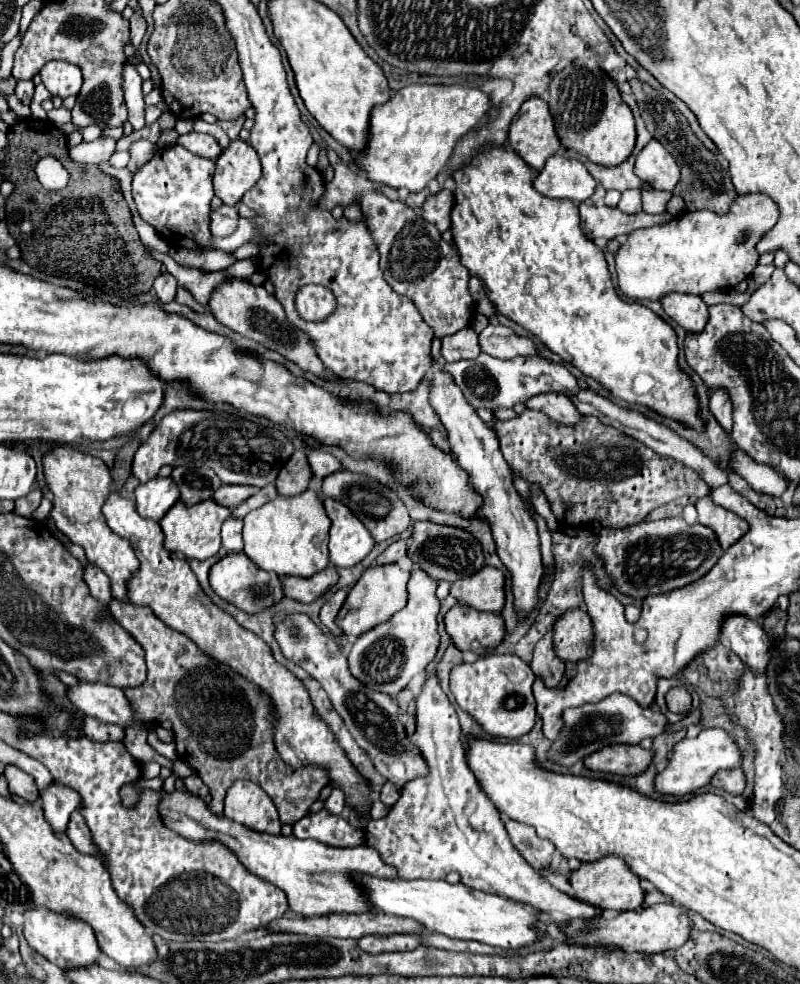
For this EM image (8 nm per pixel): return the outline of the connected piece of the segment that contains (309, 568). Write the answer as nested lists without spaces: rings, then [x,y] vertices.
[[[306,489],[294,497],[278,495],[244,517],[244,553],[264,571],[308,577],[328,565],[328,531],[330,519],[316,491]]]

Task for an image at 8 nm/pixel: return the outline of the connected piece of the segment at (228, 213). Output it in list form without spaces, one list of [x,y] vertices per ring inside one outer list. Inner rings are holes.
[[[220,205],[218,209],[214,209],[210,213],[210,231],[214,237],[228,237],[236,231],[238,227],[238,211],[236,207],[228,207],[228,205]]]

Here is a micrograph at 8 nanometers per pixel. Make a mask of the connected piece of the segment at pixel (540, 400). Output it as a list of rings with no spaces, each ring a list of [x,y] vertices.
[[[540,393],[530,397],[524,405],[528,409],[544,411],[548,417],[558,419],[558,423],[576,423],[580,419],[574,403],[564,393]]]

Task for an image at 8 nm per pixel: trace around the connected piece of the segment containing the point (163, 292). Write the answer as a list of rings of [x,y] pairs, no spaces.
[[[162,273],[160,277],[156,277],[156,283],[154,283],[154,291],[160,299],[160,303],[170,303],[174,301],[176,297],[176,279],[170,275],[170,273]]]

